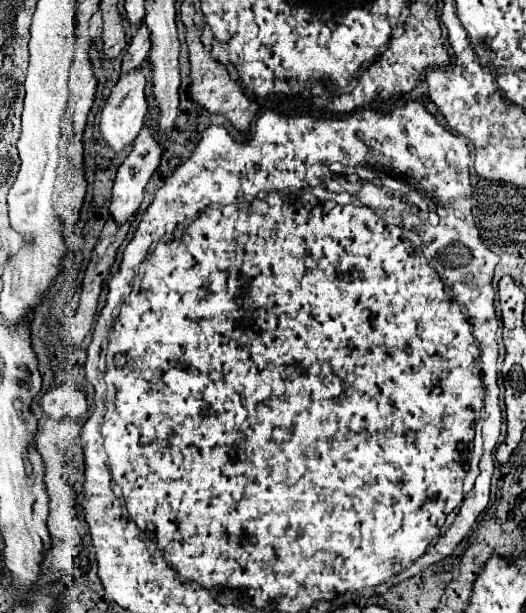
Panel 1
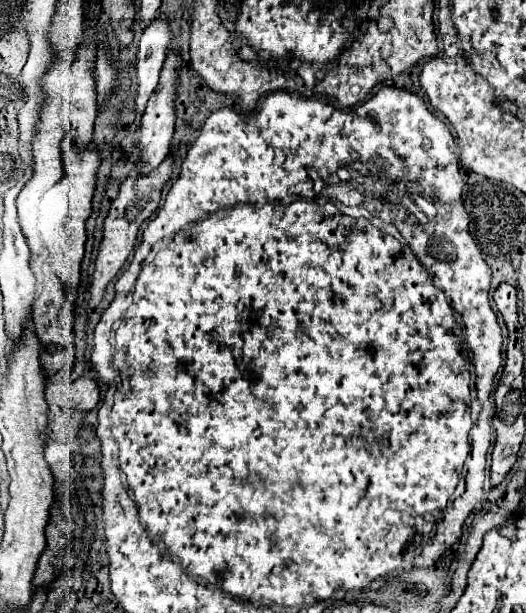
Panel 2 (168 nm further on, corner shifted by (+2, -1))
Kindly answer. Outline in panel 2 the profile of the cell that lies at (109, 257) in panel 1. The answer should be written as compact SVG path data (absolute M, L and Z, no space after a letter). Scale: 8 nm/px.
M168 155L154 171L150 171L148 175L144 175L142 171L138 171L138 165L130 171L128 179L122 183L120 187L120 195L114 199L110 213L104 221L104 239L100 245L100 253L96 259L96 271L94 271L94 281L92 281L92 297L90 297L90 307L96 309L104 297L104 289L108 285L110 279L116 277L116 273L120 271L120 267L124 265L126 257L130 255L130 251L134 249L136 241L138 241L138 231L140 225L154 215L154 211L160 205L160 195L164 185L168 183L168 179L172 177L172 167L174 167L174 159L172 155Z

